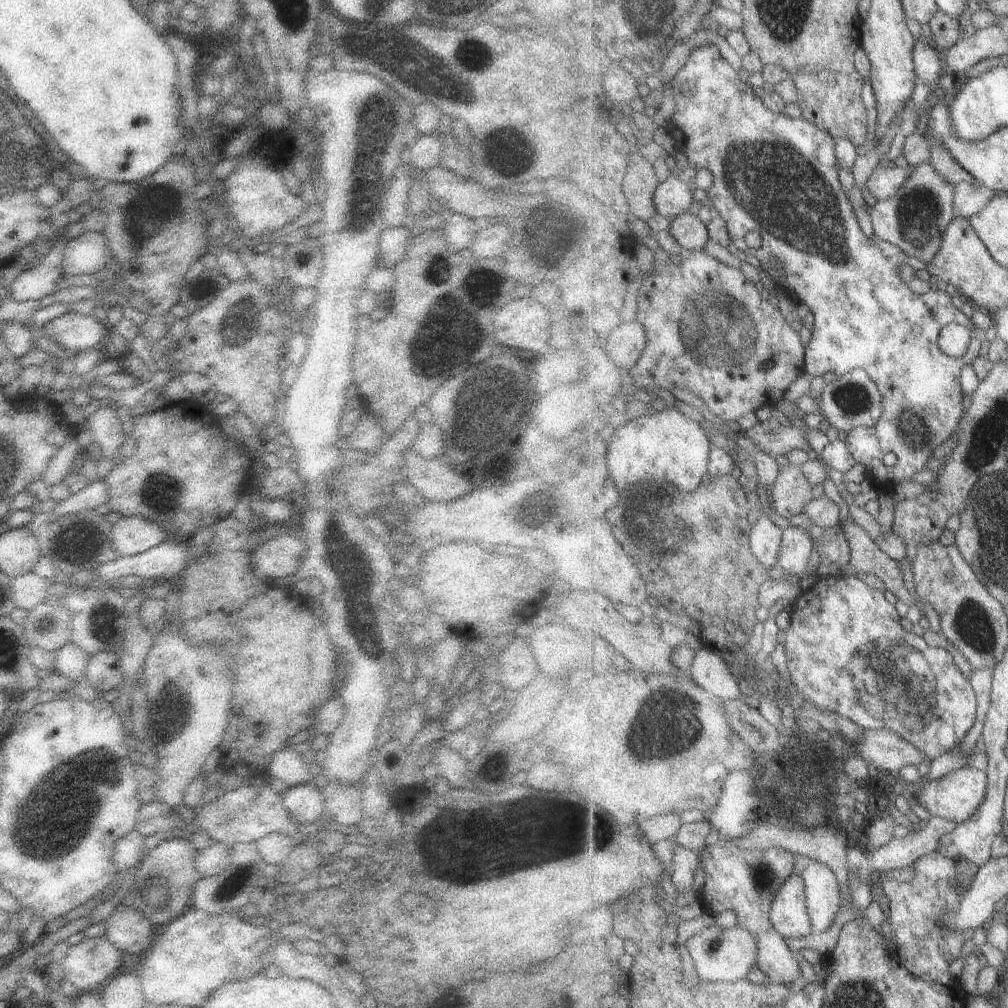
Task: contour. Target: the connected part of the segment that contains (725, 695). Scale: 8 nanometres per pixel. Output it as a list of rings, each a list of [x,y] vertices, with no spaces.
[[[698,646],[688,674],[700,687],[722,700],[741,699],[745,696],[745,688],[733,669],[708,648]]]

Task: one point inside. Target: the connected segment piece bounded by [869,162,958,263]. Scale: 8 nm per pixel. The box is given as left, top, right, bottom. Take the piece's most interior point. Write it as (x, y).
(915, 219)

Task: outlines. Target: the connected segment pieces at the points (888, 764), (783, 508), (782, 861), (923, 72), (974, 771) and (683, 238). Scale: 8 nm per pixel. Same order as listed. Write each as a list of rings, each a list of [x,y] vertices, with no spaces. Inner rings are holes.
[[[864,729],[855,744],[857,755],[879,771],[898,773],[904,766],[917,765],[922,761],[932,764],[920,750],[889,729]]]
[[[800,466],[782,467],[767,504],[777,515],[789,520],[801,514],[814,499],[812,487]]]
[[[724,839],[716,846],[707,846],[704,850],[704,868],[706,868],[706,886],[702,888],[704,906],[712,914],[733,913],[739,922],[739,928],[755,935],[759,943],[759,969],[780,985],[791,987],[802,977],[802,966],[798,954],[790,946],[771,922],[771,913],[780,890],[793,876],[796,854],[784,848],[766,848],[766,850],[740,850],[736,844]]]
[[[919,40],[915,47],[915,68],[923,82],[933,86],[938,83],[946,67],[944,53],[935,45]]]
[[[967,765],[965,768],[953,771],[932,784],[922,783],[916,785],[911,788],[911,793],[933,817],[941,817],[960,824],[970,821],[976,814],[979,814],[987,802],[990,786],[988,769],[978,770],[978,768]]]
[[[689,211],[674,218],[671,234],[677,238],[680,245],[690,250],[704,250],[710,242],[710,230],[699,216]]]

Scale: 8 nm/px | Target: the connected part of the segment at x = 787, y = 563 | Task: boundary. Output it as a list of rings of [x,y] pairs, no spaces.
[[[809,523],[800,527],[788,527],[776,566],[781,567],[789,575],[802,575],[812,561],[810,556],[814,554],[815,549]]]

